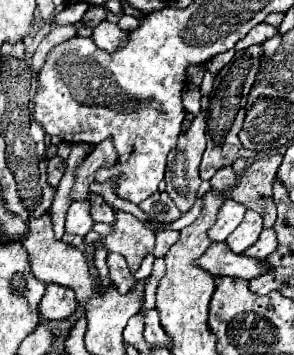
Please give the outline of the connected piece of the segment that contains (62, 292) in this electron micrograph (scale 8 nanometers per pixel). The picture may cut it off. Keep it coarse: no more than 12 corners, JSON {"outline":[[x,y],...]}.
{"outline":[[46,286],[42,320],[64,320],[76,310],[76,294]]}

